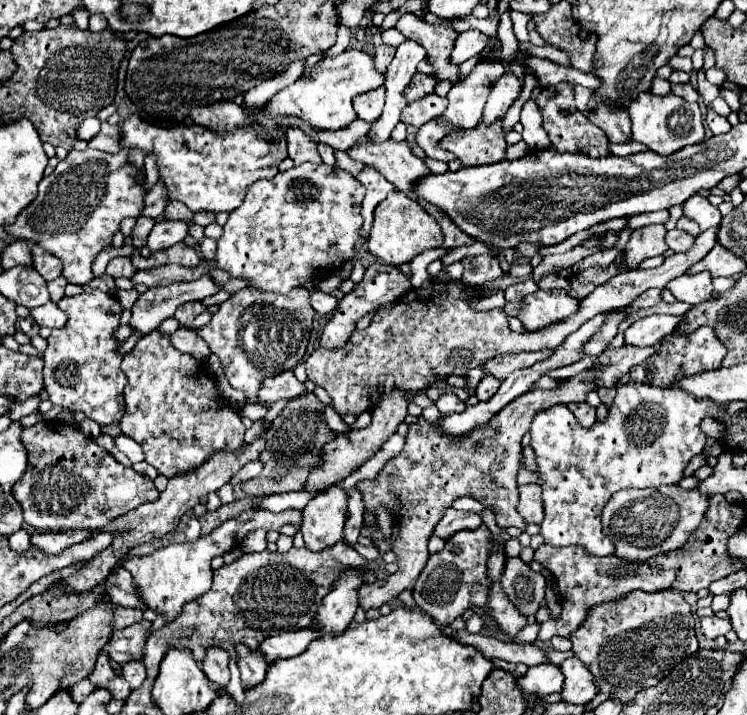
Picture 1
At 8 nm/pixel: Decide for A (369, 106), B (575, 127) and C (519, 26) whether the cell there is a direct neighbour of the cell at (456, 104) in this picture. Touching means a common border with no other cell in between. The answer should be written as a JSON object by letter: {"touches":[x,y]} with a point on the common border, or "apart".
{"A":"apart","B":"apart","C":"apart"}

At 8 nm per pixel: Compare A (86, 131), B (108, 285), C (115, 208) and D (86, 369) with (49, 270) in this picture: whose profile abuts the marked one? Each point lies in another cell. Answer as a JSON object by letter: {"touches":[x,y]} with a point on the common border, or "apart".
{"A":"apart","B":"apart","C":{"touches":[51,253]},"D":"apart"}

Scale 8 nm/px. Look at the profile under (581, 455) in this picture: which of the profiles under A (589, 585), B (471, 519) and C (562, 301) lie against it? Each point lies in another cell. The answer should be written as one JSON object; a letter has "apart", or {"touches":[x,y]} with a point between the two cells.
{"A":{"touches":[580,545]},"B":"apart","C":"apart"}

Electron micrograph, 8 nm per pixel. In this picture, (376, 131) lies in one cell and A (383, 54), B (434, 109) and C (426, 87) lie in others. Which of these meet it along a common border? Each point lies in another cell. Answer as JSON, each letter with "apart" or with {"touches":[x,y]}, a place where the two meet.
{"A":{"touches":[390,62]},"B":{"touches":[401,111]},"C":{"touches":[406,86]}}

